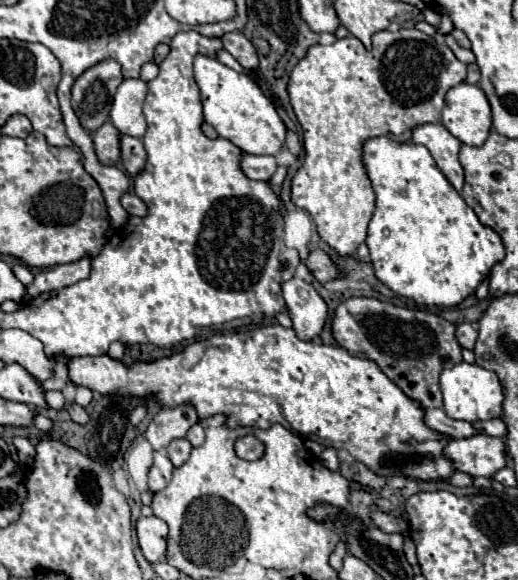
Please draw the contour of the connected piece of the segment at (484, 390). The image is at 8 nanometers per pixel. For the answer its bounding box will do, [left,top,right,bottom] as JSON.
[440,362,502,420]

